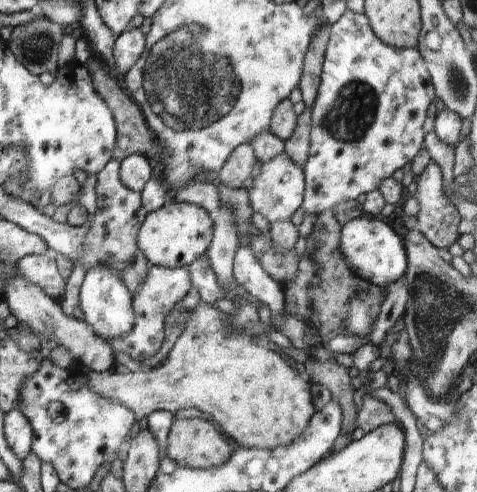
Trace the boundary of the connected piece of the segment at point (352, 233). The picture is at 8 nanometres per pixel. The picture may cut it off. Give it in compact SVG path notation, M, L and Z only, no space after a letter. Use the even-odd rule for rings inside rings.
M359 216L342 222L340 252L356 277L364 279L372 286L386 288L404 276L408 268L408 259L403 240L381 220Z

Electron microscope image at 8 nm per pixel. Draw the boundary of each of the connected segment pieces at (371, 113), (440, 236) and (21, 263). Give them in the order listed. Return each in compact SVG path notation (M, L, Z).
M346 9L346 12L334 23L331 24L331 33L325 50L323 65L321 68L320 84L317 90L317 95L314 104L311 106L311 133L310 133L310 148L307 164L303 166L303 175L305 178L305 193L302 201L302 210L306 214L312 215L312 218L330 213L335 210L335 207L342 201L348 199L356 199L360 194L368 194L379 188L379 184L385 178L391 177L398 168L404 164L410 164L412 158L418 154L418 150L423 148L423 138L425 137L424 120L427 117L426 110L435 100L436 93L433 82L431 81L428 69L426 68L424 59L417 47L414 48L396 48L384 44L372 30L367 16L356 14L351 10Z
M430 160L424 171L420 175L420 180L414 183L413 195L418 200L420 206L416 215L416 229L420 231L437 249L448 248L459 238L458 224L461 218L458 210L451 203L444 193L444 179L441 168L434 161Z
M53 254L26 255L15 263L15 270L27 281L38 285L49 297L60 302L64 280Z

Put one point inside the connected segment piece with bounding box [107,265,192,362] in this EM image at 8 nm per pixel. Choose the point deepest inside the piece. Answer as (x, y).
(164, 287)

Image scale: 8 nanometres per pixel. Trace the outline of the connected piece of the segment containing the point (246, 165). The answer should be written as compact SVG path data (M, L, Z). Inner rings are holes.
M248 143L238 145L219 170L219 181L230 188L242 187L256 161L256 155Z

